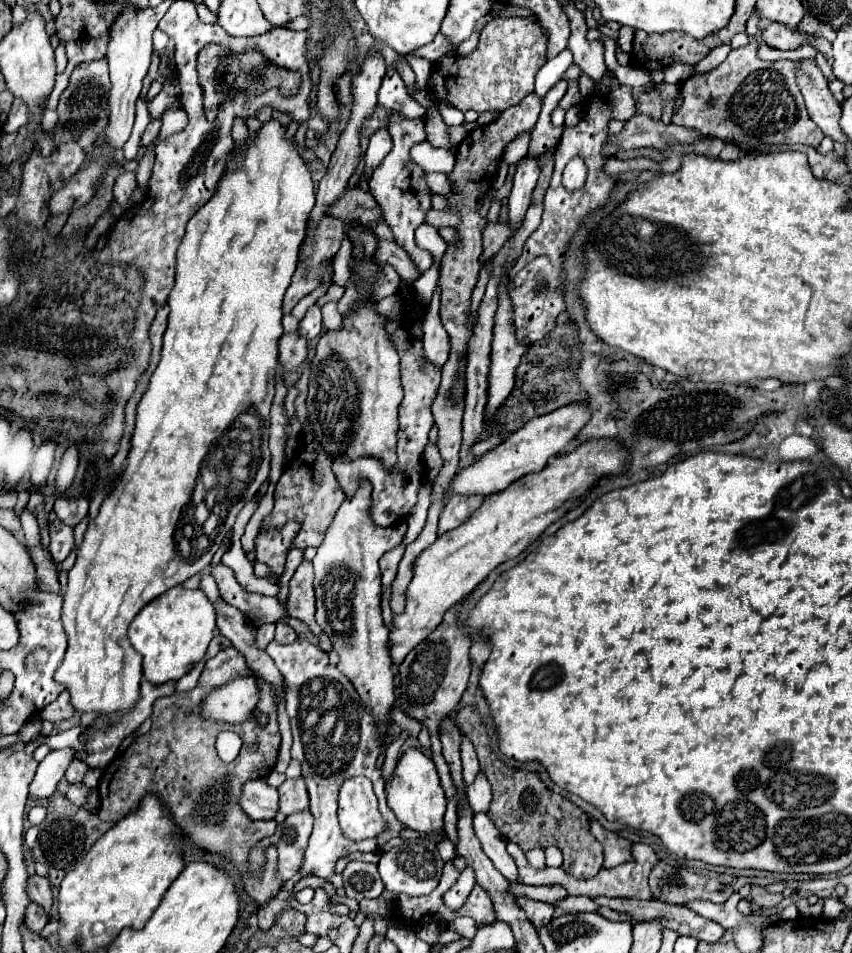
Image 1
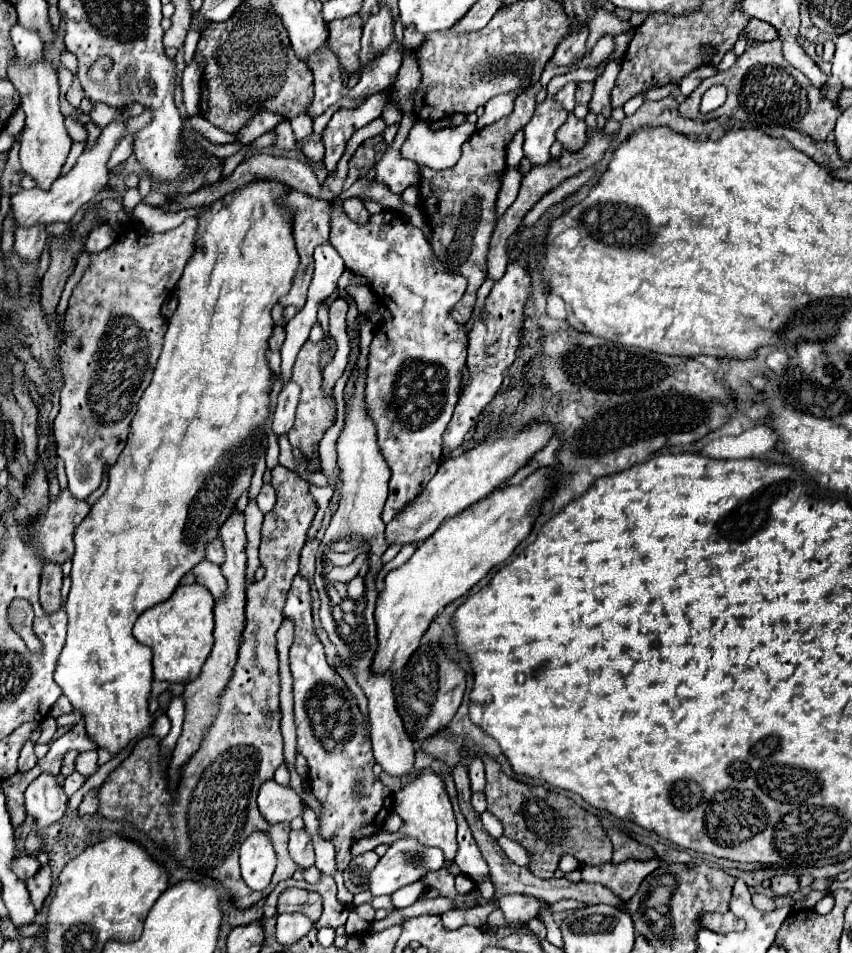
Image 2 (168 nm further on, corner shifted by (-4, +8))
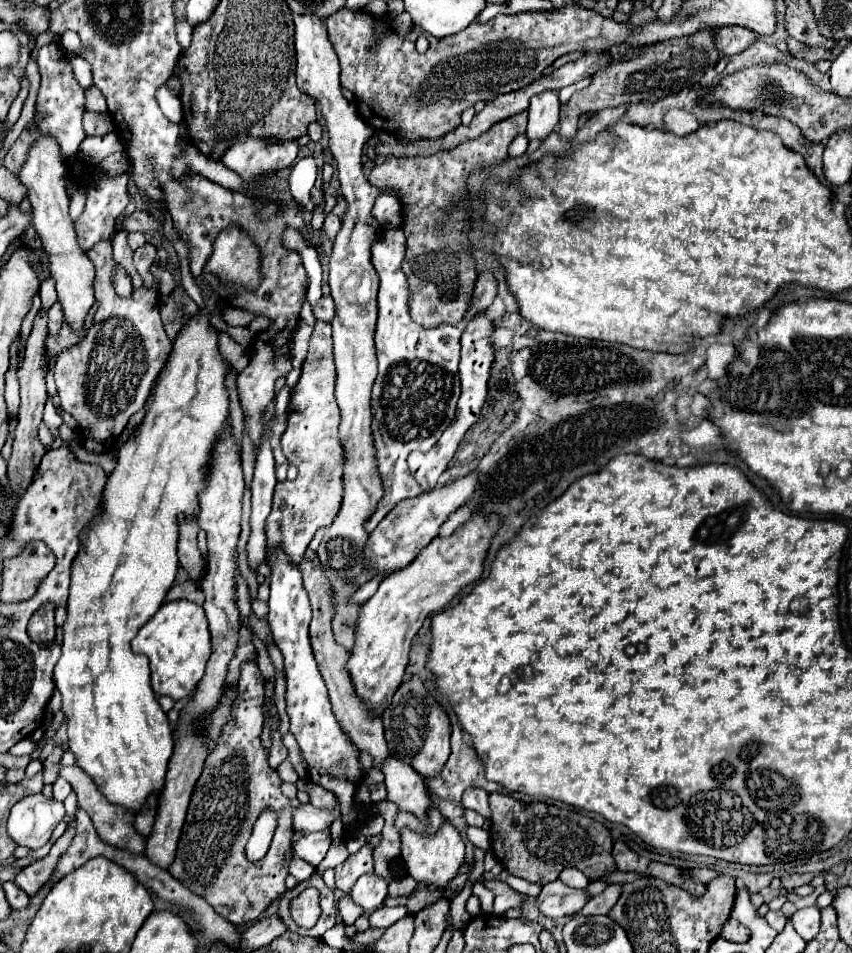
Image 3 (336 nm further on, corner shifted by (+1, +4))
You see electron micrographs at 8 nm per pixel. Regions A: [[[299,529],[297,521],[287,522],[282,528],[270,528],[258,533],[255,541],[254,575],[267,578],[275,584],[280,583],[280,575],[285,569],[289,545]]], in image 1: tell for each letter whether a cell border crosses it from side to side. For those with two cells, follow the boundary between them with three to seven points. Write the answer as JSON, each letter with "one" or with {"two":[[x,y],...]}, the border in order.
{"A":{"two":[[255,560],[265,563],[274,574],[279,575]]}}

